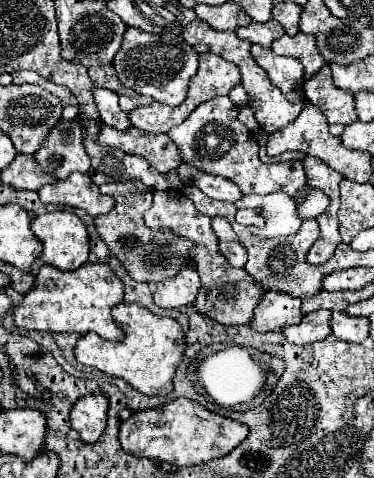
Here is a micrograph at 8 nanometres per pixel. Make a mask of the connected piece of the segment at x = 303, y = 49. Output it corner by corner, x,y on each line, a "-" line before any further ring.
297,33
295,37
283,35
277,41
273,41
271,49
277,55
289,55
289,57
299,59
305,67
305,79
313,77
325,63
321,53
317,51
317,43
315,43
313,35
305,35
305,33

